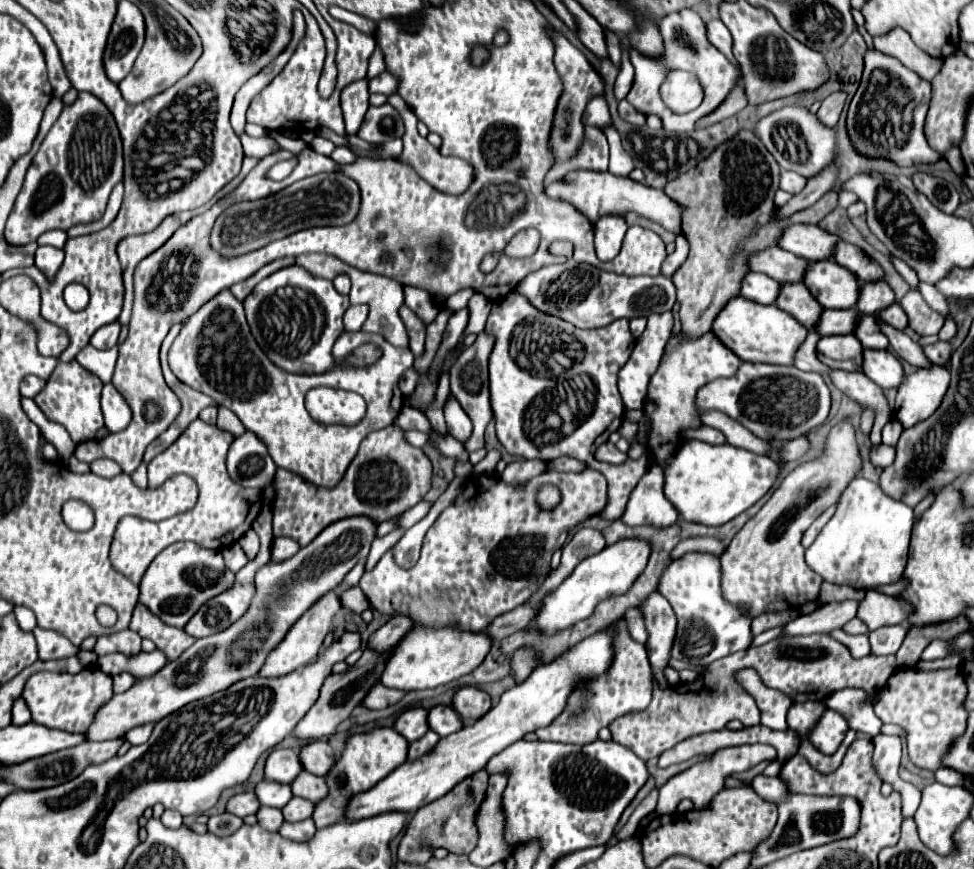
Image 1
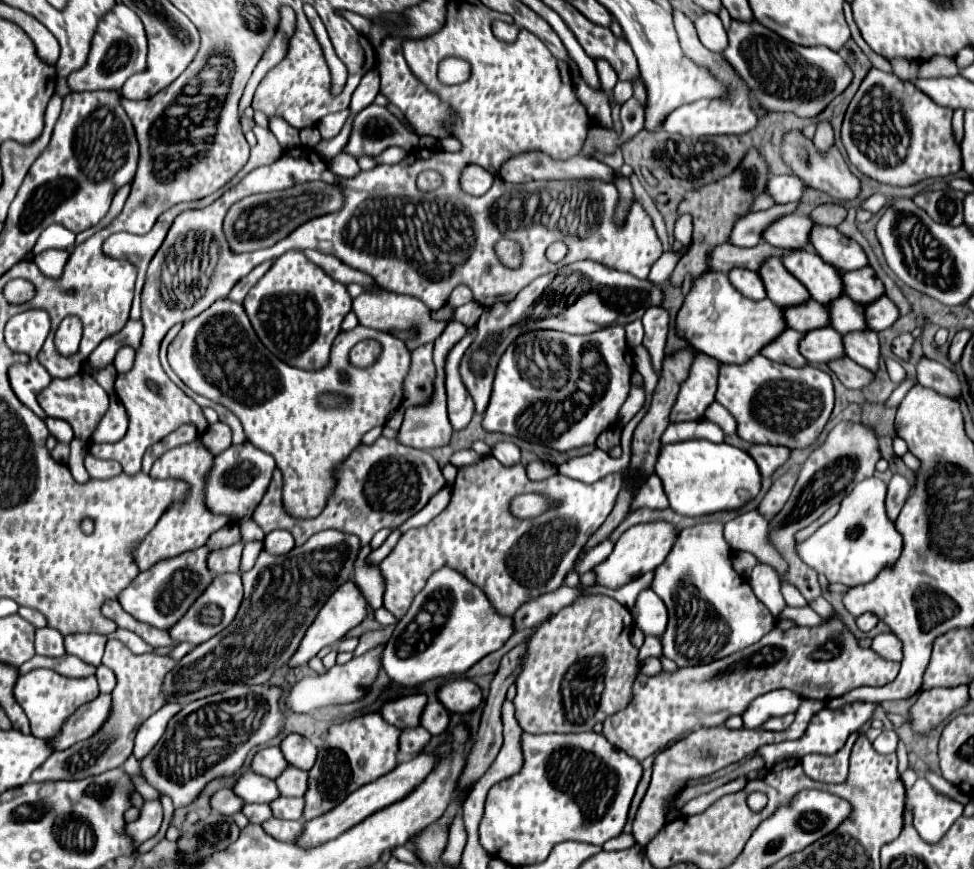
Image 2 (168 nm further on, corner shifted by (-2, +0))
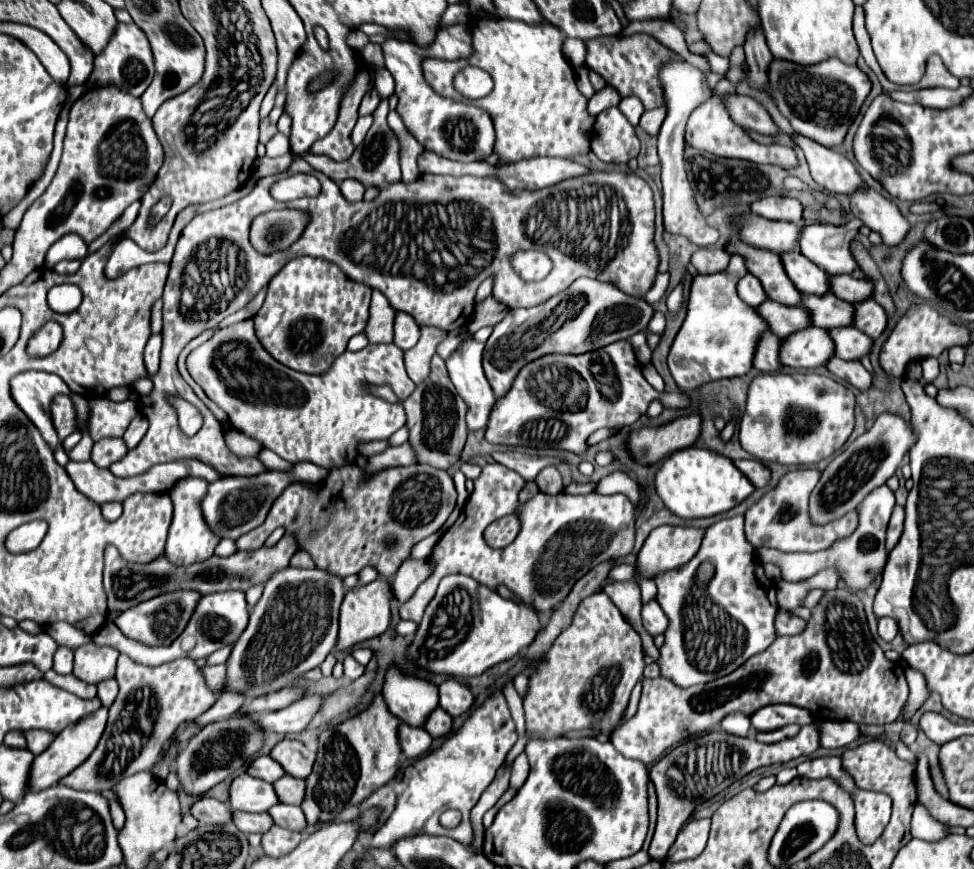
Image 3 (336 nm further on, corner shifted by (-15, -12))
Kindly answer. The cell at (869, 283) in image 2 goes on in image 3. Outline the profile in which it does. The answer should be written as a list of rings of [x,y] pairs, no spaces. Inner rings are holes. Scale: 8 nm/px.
[[[856,270],[854,274],[830,276],[830,290],[838,298],[842,298],[846,302],[852,302],[852,304],[870,300],[874,296],[874,284],[860,270]]]

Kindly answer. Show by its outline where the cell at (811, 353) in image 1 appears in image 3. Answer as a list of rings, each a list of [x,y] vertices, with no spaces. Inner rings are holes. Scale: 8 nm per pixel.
[[[766,332],[764,338],[760,338],[758,348],[756,348],[756,356],[754,356],[754,368],[760,372],[778,372],[784,368],[784,364],[780,362],[780,346],[782,346],[782,338]]]

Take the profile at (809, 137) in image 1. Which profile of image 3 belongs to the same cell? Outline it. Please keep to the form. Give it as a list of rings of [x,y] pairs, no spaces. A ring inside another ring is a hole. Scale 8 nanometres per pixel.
[[[864,186],[856,190],[856,194],[850,194],[850,210],[870,230],[880,232],[882,242],[888,246],[898,244],[910,228],[910,222],[900,214],[896,204],[870,186]]]

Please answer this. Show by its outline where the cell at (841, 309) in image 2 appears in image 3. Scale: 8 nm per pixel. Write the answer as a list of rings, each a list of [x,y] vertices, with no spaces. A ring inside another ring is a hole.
[[[826,294],[822,298],[804,296],[802,306],[806,306],[812,314],[814,326],[824,330],[834,330],[840,326],[854,326],[854,306],[836,298],[834,294]]]

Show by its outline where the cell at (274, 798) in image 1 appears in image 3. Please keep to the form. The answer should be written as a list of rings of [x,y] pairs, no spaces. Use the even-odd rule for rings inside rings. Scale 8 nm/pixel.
[[[242,774],[234,778],[230,786],[230,806],[234,810],[268,812],[278,802],[280,800],[276,798],[274,786],[260,778],[252,778],[250,774]]]

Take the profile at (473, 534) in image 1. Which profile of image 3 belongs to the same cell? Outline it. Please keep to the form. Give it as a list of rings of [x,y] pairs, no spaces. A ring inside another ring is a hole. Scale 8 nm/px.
[[[492,462],[492,464],[486,464],[482,468],[482,474],[474,480],[474,492],[470,494],[466,506],[462,508],[460,518],[440,538],[440,542],[436,542],[436,546],[432,548],[432,554],[430,554],[430,560],[434,562],[432,574],[416,588],[414,596],[400,606],[400,618],[402,620],[412,620],[418,624],[428,602],[436,594],[438,582],[448,574],[466,574],[466,576],[474,578],[476,582],[480,582],[492,590],[496,590],[500,584],[504,584],[516,596],[520,596],[528,606],[532,606],[536,612],[552,612],[556,606],[560,606],[560,602],[570,594],[572,586],[588,570],[592,570],[594,566],[598,566],[600,562],[604,562],[608,558],[622,558],[632,550],[636,532],[634,506],[624,494],[610,494],[610,496],[604,496],[604,494],[572,496],[572,494],[564,494],[564,492],[560,492],[560,494],[536,494],[532,500],[528,500],[524,506],[520,506],[518,494],[525,483],[519,474],[508,472],[508,468],[504,468],[502,464]],[[512,512],[520,512],[520,520],[522,520],[520,534],[506,548],[490,548],[484,540],[484,528],[488,524],[492,524],[494,520],[498,520],[506,514],[512,514]]]

